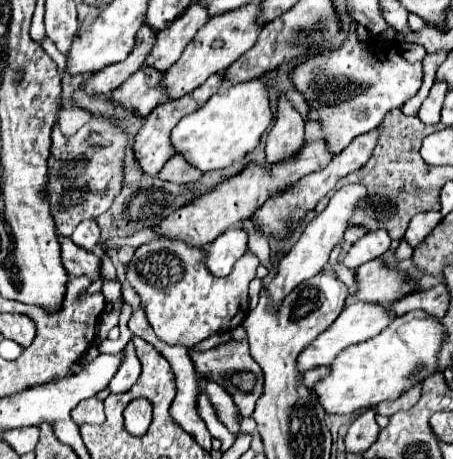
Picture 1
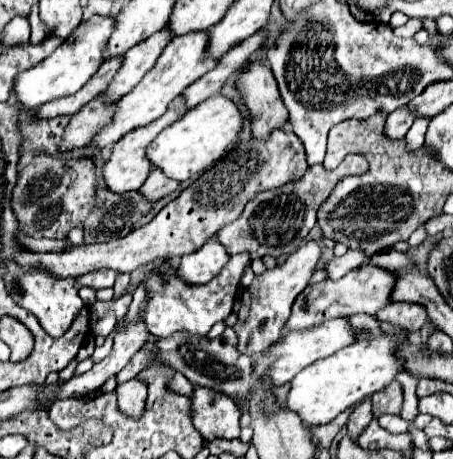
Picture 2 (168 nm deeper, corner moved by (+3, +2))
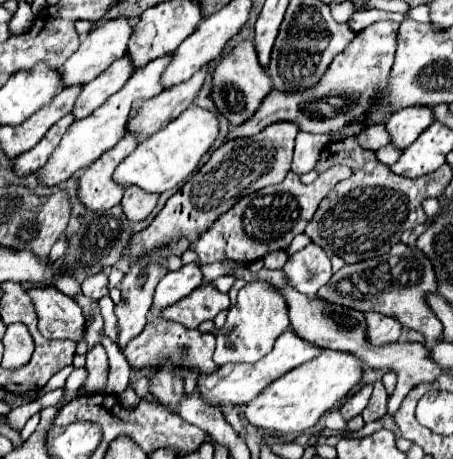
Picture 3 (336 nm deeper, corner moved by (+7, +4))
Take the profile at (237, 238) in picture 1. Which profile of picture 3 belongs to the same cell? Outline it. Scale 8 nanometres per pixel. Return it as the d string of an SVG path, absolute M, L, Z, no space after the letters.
M189 263L183 265L181 271L169 271L159 285L155 287L155 295L153 295L153 305L151 305L151 313L159 315L165 307L177 303L179 299L187 297L195 287L199 287L203 283L203 275L197 267L197 263Z

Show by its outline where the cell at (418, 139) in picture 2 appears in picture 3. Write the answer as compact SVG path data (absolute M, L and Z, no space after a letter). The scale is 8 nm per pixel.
M385 145L385 147L381 147L381 149L375 151L377 161L381 161L383 165L393 165L393 161L397 161L399 155L401 155L401 151L399 149L393 149L391 145Z

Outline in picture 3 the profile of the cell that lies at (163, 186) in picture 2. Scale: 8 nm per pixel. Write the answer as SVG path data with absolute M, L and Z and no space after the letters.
M129 187L123 193L121 207L129 221L141 221L141 219L147 219L149 213L155 209L157 199L159 199L157 193L141 193L141 189Z

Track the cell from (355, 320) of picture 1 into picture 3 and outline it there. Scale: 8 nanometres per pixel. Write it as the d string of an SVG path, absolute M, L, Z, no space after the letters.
M287 329L283 335L279 335L279 339L273 345L273 351L269 355L265 355L263 359L259 359L253 365L225 365L221 369L217 369L215 373L207 375L205 379L201 377L199 381L199 395L207 405L247 405L253 397L257 397L257 393L261 393L261 389L265 389L265 385L269 385L269 381L275 381L277 377L281 377L283 373L287 373L287 369L295 369L297 365L311 361L313 357L317 357L321 353L321 349L313 349L313 345L301 341L291 329Z

